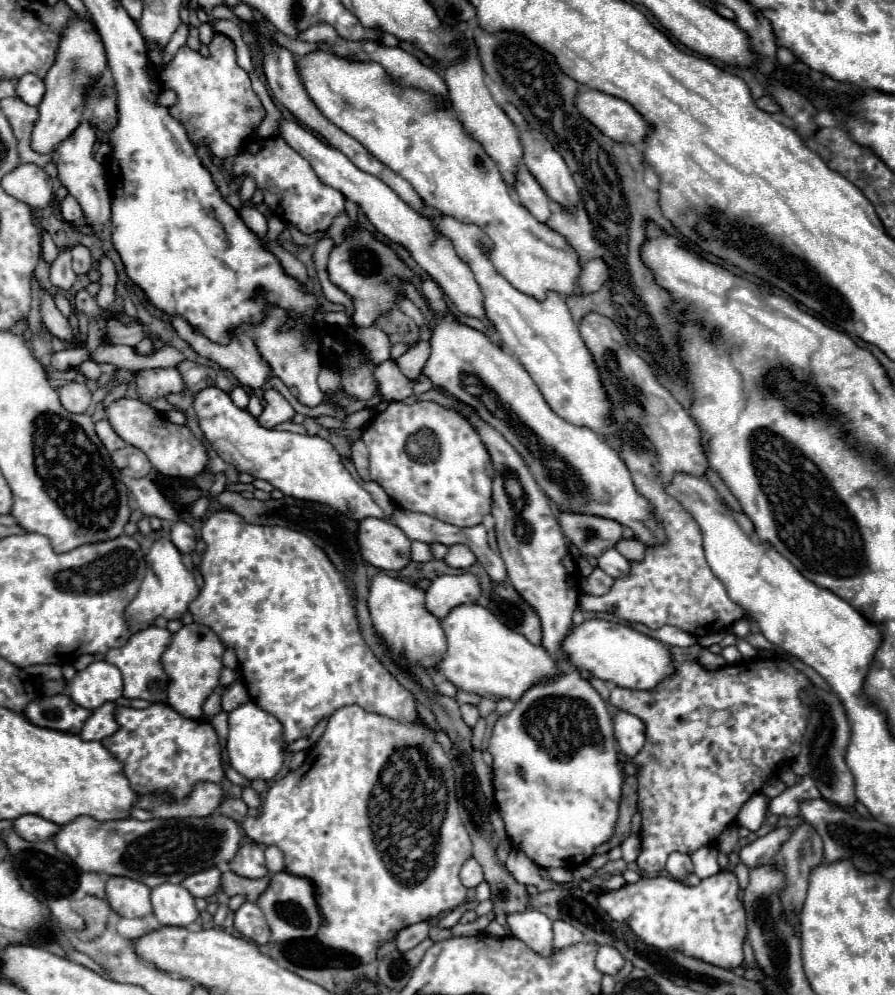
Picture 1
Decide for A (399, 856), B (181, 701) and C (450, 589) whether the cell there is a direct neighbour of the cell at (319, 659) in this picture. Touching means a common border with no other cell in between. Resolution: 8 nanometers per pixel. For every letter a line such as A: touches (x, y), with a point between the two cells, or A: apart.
A: touches (372, 712)
B: touches (211, 629)
C: apart

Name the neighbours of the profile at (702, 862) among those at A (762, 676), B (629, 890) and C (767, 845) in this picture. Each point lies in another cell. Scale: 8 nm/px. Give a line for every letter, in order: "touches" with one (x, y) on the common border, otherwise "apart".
A: touches (701, 847)
B: touches (712, 875)
C: apart

